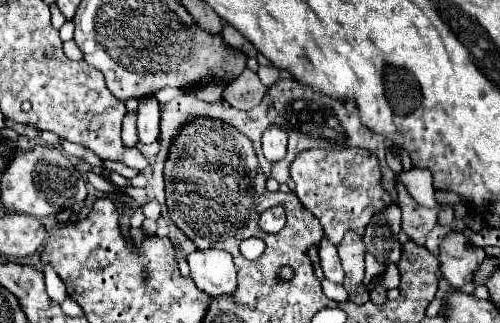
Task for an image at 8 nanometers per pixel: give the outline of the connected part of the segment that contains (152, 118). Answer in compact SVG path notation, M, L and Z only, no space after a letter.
M152 95L138 101L138 139L142 143L154 143L160 137L160 107Z

